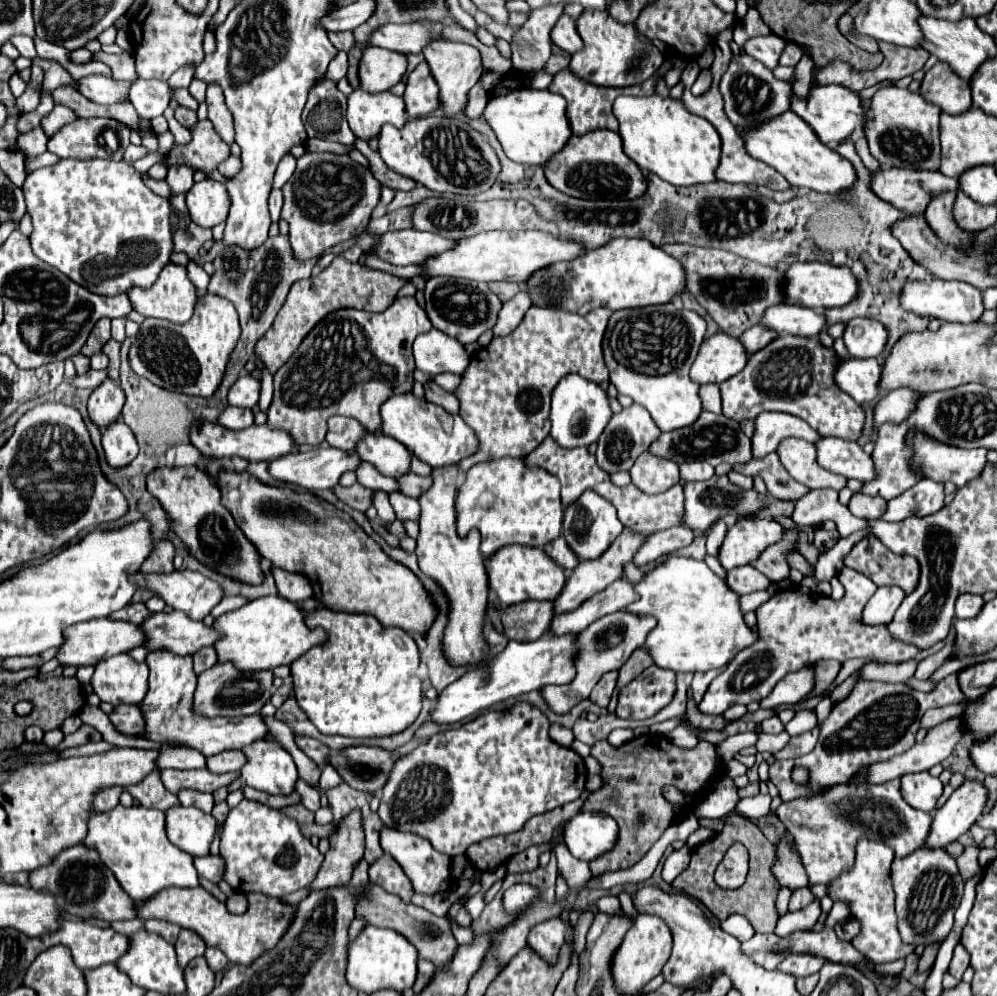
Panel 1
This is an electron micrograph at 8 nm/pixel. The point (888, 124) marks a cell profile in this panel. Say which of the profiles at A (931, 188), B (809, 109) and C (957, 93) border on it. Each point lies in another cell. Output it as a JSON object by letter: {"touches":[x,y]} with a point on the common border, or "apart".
{"A":{"touches":[908,168]},"B":{"touches":[866,117]},"C":{"touches":[929,101]}}

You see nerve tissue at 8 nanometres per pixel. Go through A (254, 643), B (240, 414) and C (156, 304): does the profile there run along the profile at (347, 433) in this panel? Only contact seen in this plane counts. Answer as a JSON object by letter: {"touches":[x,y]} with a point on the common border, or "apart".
{"A":"apart","B":"apart","C":"apart"}

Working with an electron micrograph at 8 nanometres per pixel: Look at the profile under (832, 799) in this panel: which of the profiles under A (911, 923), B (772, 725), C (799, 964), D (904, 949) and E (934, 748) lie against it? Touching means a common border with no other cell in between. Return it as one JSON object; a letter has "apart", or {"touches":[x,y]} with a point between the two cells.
{"A":{"touches":[909,853]},"B":"apart","C":"apart","D":{"touches":[855,853]},"E":{"touches":[877,783]}}

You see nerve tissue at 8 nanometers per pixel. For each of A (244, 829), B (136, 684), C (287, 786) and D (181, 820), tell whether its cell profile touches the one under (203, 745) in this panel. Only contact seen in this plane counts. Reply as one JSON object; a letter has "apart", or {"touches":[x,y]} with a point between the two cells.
{"A":"apart","B":{"touches":[147,683]},"C":{"touches":[255,741]},"D":"apart"}

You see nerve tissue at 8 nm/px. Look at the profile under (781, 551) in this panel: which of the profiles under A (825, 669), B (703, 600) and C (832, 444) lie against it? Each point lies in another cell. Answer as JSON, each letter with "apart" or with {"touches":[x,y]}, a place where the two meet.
{"A":"apart","B":"apart","C":"apart"}

